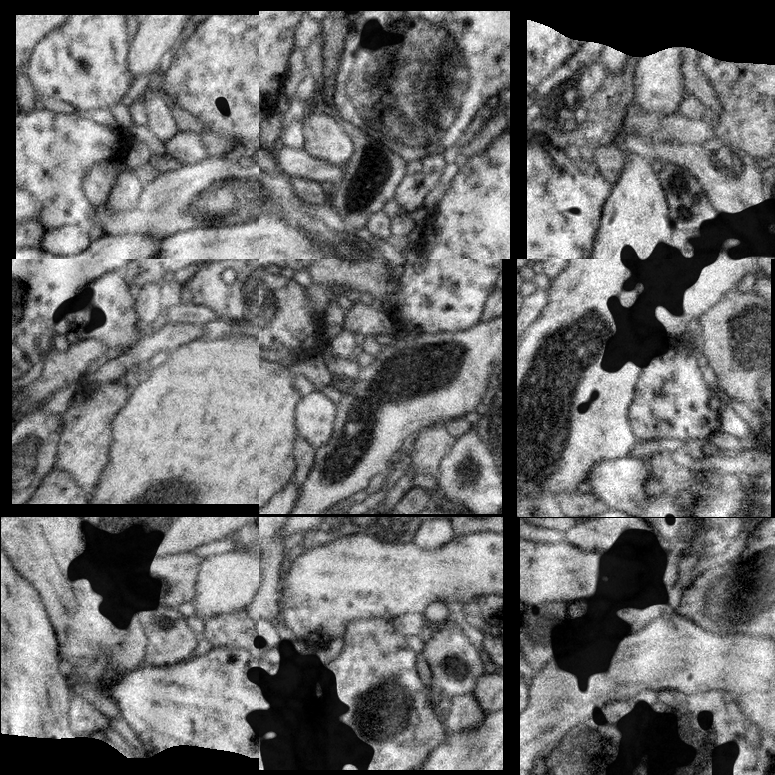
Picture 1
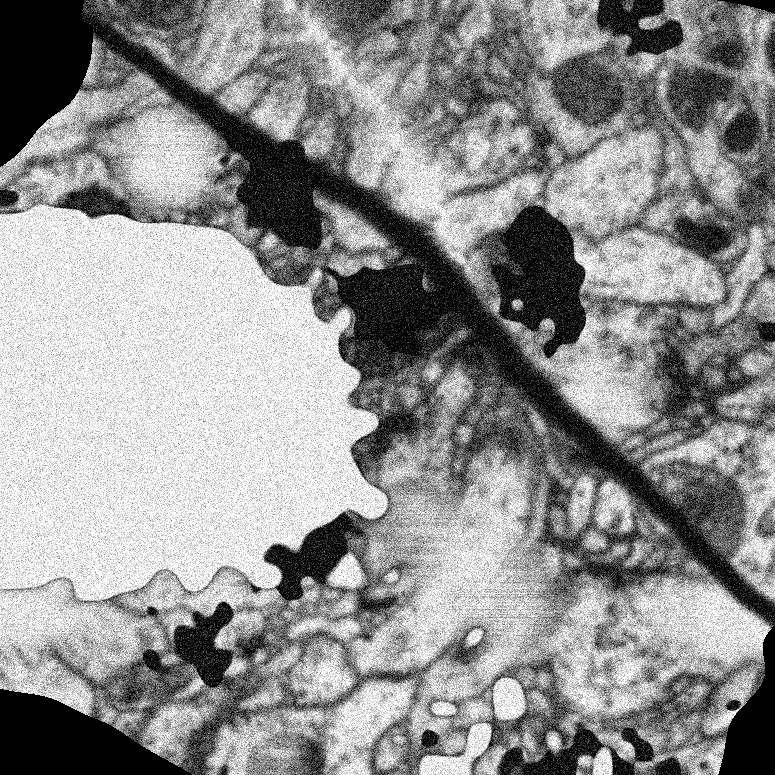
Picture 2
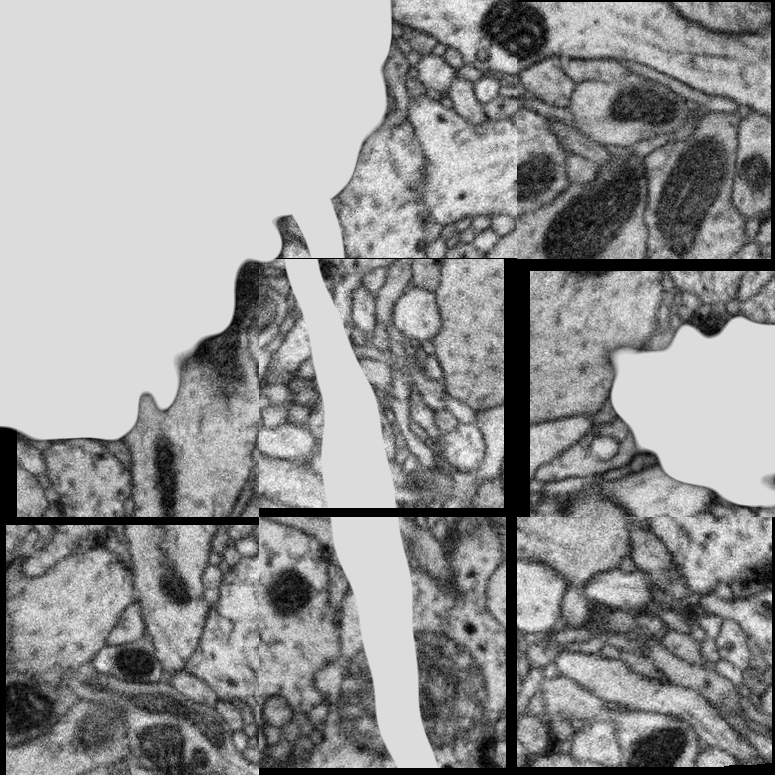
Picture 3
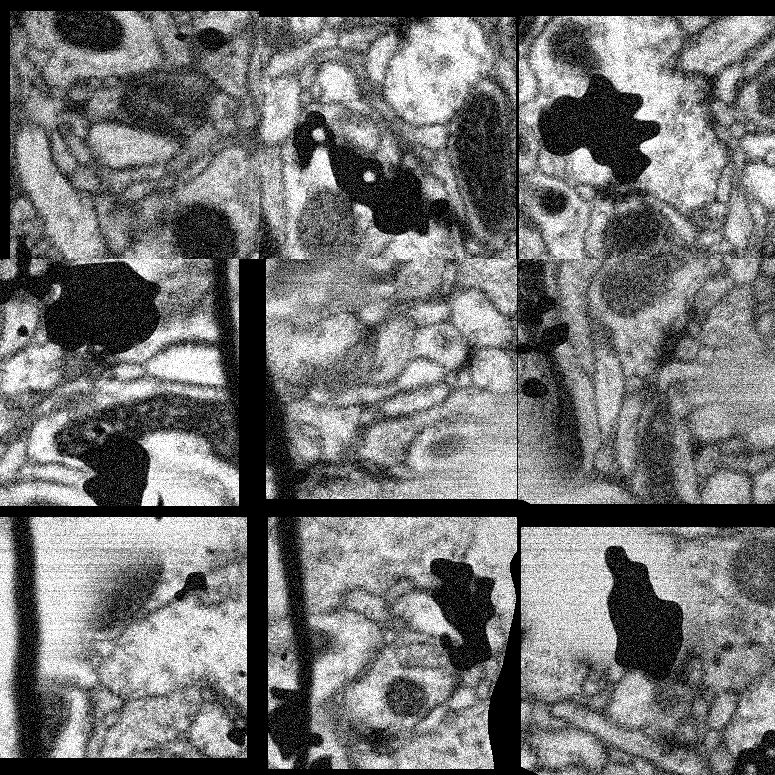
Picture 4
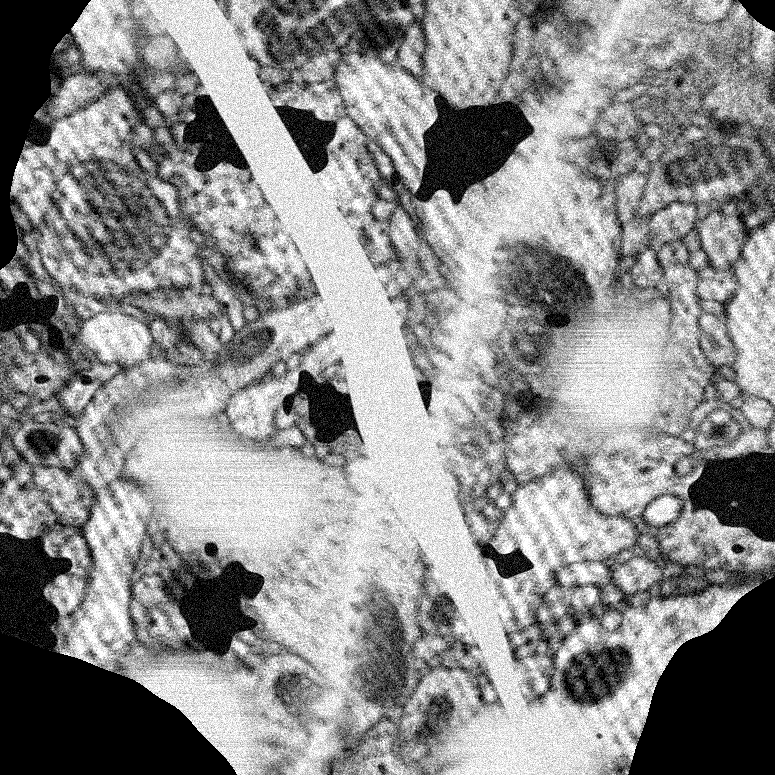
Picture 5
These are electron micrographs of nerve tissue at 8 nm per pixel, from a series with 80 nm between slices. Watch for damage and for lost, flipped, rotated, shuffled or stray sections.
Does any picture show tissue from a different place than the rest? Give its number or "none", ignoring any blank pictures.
4

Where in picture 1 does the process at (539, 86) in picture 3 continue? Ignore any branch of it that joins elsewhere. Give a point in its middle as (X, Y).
(169, 639)

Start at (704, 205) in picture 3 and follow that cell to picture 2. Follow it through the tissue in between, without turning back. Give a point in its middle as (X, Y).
(238, 635)

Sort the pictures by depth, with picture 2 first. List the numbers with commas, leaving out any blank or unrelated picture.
2, 1, 5, 3

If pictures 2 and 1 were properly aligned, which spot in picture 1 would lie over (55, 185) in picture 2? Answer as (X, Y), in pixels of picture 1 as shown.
(404, 758)

